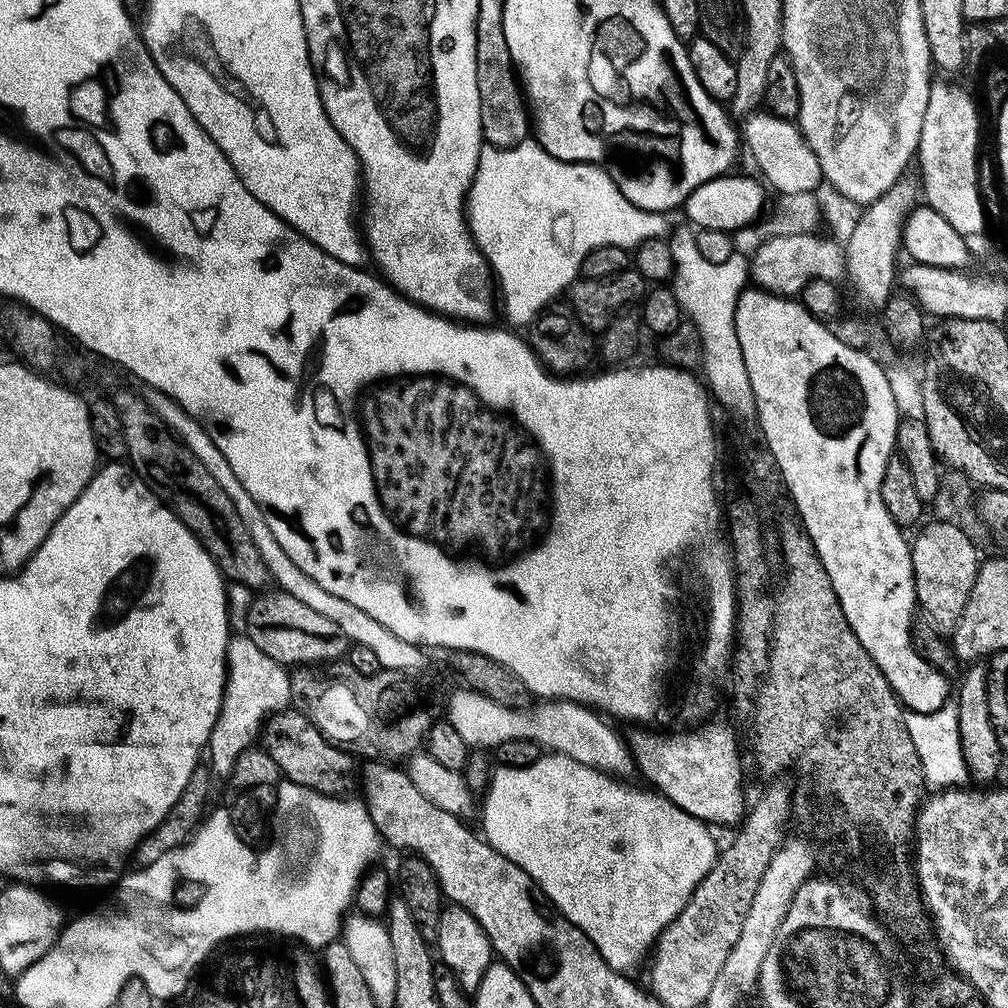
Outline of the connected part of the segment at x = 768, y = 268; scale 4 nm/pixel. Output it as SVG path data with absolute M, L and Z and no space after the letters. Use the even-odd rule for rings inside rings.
M793 234L786 237L772 237L750 257L750 280L755 287L785 298L799 297L810 282L845 279L845 249L823 234Z

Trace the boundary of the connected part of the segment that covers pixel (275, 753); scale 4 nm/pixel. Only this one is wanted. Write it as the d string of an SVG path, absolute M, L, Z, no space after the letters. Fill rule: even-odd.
M285 710L271 717L262 732L262 747L270 754L270 758L274 758L280 767L281 777L289 784L306 786L327 796L339 797L345 795L347 788L352 788L355 784L357 787L357 761L345 749L333 744L323 732L318 731L316 724L300 711Z

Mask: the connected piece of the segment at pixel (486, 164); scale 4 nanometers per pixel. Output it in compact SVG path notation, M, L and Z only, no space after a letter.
M525 142L514 146L513 148L493 148L491 146L481 147L480 161L476 167L476 177L472 179L472 188L468 192L466 201L466 215L468 218L468 230L472 237L476 240L476 244L480 248L480 252L488 260L488 267L492 269L492 275L495 283L498 285L498 300L504 303L504 316L509 320L507 323L521 324L527 326L549 307L548 304L556 295L563 293L571 288L574 281L580 276L580 267L586 258L586 254L590 254L594 250L598 250L598 246L622 246L629 250L635 249L644 243L645 240L658 240L667 237L670 232L668 226L669 217L662 212L644 212L638 206L634 206L634 202L630 202L622 194L622 190L618 190L618 186L613 182L609 172L604 171L599 164L577 164L570 160L559 160L554 158L545 148L541 148L535 142Z

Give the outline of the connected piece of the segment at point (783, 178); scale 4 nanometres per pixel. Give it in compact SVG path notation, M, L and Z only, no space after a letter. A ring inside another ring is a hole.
M756 110L743 121L743 124L743 147L752 155L753 162L760 167L759 175L769 185L772 183L777 188L777 193L799 194L803 191L816 192L819 189L824 175L818 166L818 158L814 158L814 150L810 150L806 138L793 121L783 120L781 116L768 110Z

